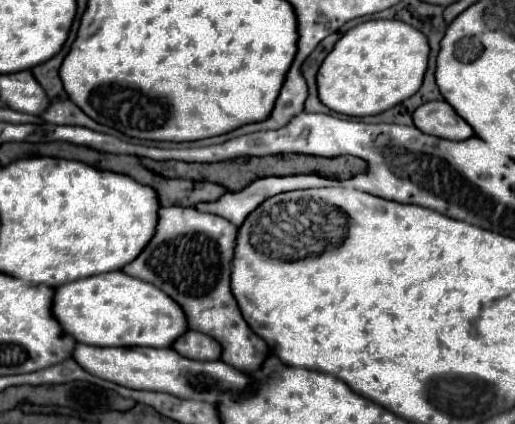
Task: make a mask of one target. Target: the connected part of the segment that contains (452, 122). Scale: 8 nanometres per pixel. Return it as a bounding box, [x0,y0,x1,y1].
[412,100,474,140]

